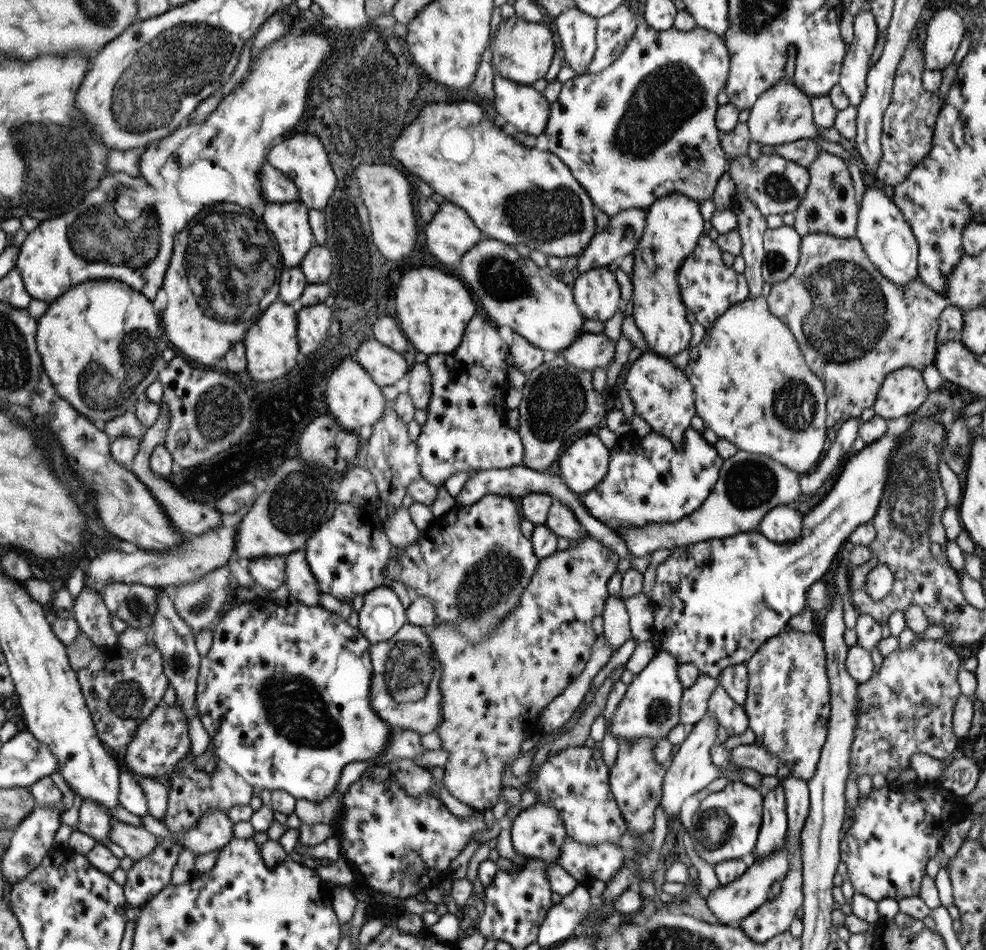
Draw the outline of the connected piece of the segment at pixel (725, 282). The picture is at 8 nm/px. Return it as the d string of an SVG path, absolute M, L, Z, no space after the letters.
M703 232L693 252L683 260L676 276L684 307L694 314L695 320L704 328L712 326L730 306L748 297L745 277L724 266L720 262L720 253L716 242L707 237L707 232Z

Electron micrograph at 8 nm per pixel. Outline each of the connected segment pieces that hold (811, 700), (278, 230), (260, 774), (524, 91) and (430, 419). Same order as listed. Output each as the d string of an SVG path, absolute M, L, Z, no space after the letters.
M785 629L777 636L765 640L753 656L744 663L747 672L746 697L742 707L749 730L755 735L755 745L765 747L767 752L780 758L790 776L807 781L816 771L817 761L825 736L829 709L829 685L825 674L825 652L818 632L799 633Z
M299 201L265 203L261 218L274 236L280 268L297 267L314 245L308 225L308 208Z
M255 598L237 608L225 612L211 627L212 643L209 651L200 659L197 668L195 706L199 722L213 743L213 754L218 760L225 761L247 784L258 788L265 788L270 792L283 790L296 799L305 799L313 803L323 802L336 788L343 766L349 762L367 762L380 756L386 749L391 735L390 726L379 718L369 706L369 679L371 678L371 664L369 659L370 642L367 641L357 628L351 628L343 618L334 612L325 610L322 606L305 606L293 602L287 606L280 606L268 598Z
M493 73L493 107L497 118L508 130L538 137L549 118L548 102L530 85L520 85Z
M473 316L465 326L461 342L455 350L443 354L428 355L425 364L430 372L430 399L426 408L425 422L414 440L418 457L420 478L439 487L456 472L507 469L521 465L522 442L515 430L506 425L504 397L511 386L506 375L505 355L508 346L497 335L497 328L481 316Z

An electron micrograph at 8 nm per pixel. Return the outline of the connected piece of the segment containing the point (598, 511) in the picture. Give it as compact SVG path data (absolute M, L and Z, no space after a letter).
M691 427L683 433L680 449L676 449L669 439L651 430L649 436L644 437L638 437L631 432L619 435L608 451L610 455L605 476L594 489L583 493L580 503L591 516L613 530L616 530L618 526L641 528L651 522L669 524L691 514L701 506L711 492L719 478L720 468L724 461L716 453L715 447L707 443L701 434Z

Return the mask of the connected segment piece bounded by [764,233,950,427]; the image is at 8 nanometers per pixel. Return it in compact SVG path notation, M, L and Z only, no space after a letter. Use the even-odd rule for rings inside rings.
M813 233L801 237L799 241L799 259L793 274L787 280L772 284L769 294L764 299L766 300L768 311L773 313L773 316L776 316L791 331L799 350L802 352L808 369L824 384L827 413L825 424L827 427L833 426L835 422L845 422L848 418L859 417L861 410L869 408L873 404L873 401L875 401L877 390L880 388L883 377L888 372L901 367L909 367L922 371L925 366L932 364L935 354L934 345L938 329L938 316L950 304L945 297L933 292L928 286L925 286L918 275L916 275L906 288L889 282L869 263L867 255L863 253L861 243L859 243L855 236L839 238L825 233Z

